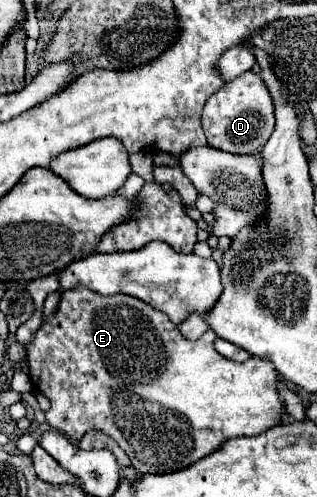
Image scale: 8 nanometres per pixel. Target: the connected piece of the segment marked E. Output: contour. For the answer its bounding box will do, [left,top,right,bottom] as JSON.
[27,286,285,474]

